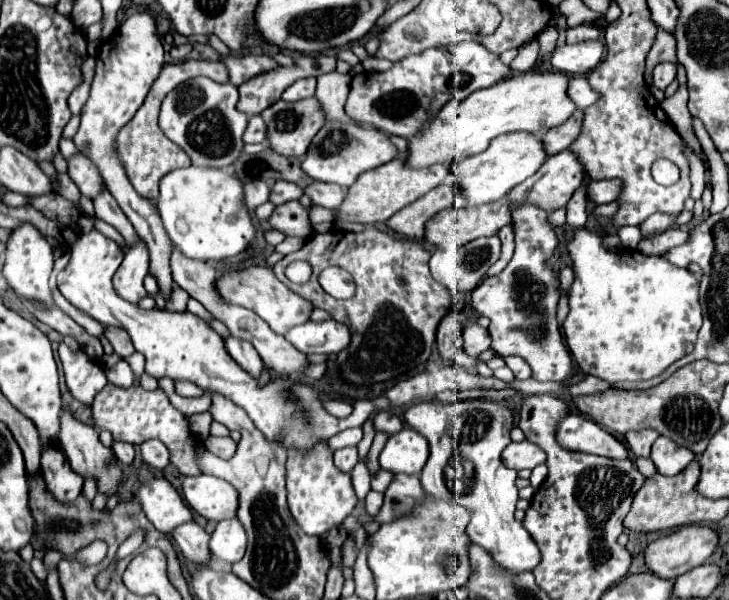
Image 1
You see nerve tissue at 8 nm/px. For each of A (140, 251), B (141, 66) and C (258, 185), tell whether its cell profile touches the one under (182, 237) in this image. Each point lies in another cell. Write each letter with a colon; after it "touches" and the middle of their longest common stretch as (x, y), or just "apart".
A: apart
B: touches (163, 225)
C: touches (244, 199)

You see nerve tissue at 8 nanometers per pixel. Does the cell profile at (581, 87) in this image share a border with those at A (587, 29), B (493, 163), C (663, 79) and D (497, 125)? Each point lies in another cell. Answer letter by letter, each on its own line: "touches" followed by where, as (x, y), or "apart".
A: apart
B: apart
C: apart
D: touches (570, 95)

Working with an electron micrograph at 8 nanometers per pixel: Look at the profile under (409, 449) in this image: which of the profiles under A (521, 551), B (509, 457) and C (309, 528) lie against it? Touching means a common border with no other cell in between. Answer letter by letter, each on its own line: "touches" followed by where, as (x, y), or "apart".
A: touches (427, 442)
B: apart
C: apart

